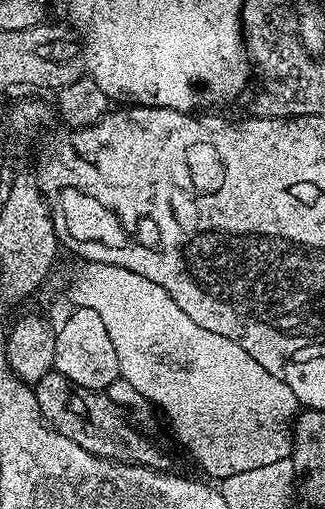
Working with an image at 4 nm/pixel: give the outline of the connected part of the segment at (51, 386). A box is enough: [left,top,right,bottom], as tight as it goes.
[34,372,167,471]

